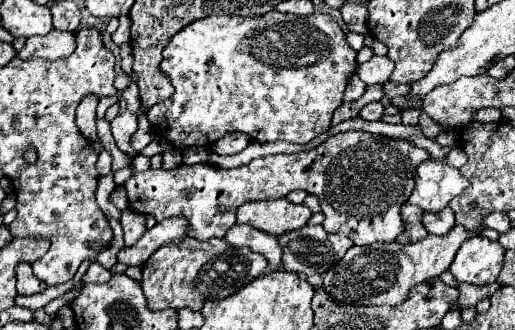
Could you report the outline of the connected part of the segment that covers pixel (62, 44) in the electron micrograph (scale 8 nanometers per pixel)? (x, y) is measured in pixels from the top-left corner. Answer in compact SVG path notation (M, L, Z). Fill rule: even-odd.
M53 30L47 36L29 38L17 56L23 60L31 60L31 58L59 60L71 56L71 52L75 52L75 32Z

